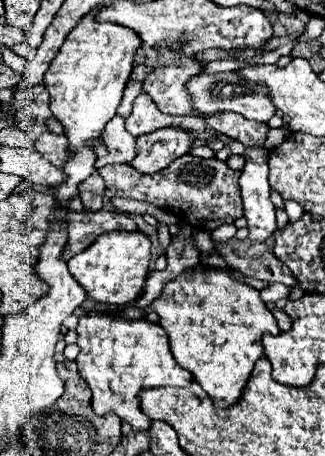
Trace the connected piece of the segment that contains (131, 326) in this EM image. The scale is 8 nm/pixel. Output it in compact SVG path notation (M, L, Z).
M88 313L88 315L80 317L76 331L78 331L78 345L82 349L76 359L78 373L92 389L92 409L96 415L116 413L118 417L126 419L134 431L148 431L150 419L140 409L138 393L142 389L160 387L160 385L184 387L192 381L192 375L174 361L170 347L168 347L168 335L158 323L150 323L144 319L122 319L122 317L116 317L110 313Z

